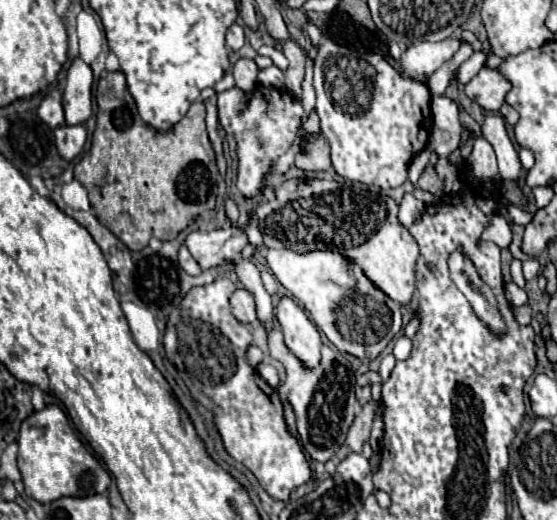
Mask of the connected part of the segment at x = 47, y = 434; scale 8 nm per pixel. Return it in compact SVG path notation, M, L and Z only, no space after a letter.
M54 404L46 406L42 412L30 414L22 422L18 448L18 468L22 472L26 496L38 500L40 504L54 502L62 496L84 498L106 494L110 488L110 474L104 472L98 458L90 450L86 450L74 428L70 426L66 414Z

